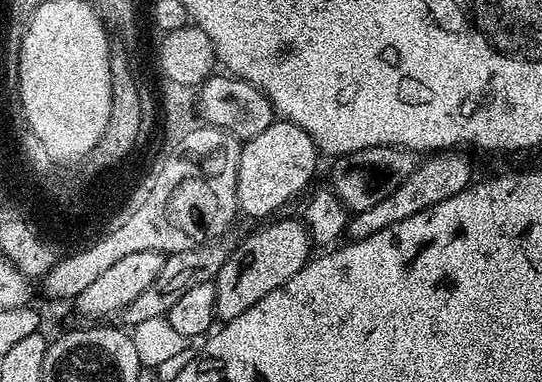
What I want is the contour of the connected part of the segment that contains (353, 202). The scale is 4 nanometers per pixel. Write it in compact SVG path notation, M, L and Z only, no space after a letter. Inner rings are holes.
M376 145L360 149L354 153L347 153L336 158L333 170L329 173L328 184L331 186L333 194L345 204L350 214L367 211L367 207L375 207L375 203L383 203L395 190L408 179L418 167L419 157L412 149L404 149L398 145Z

